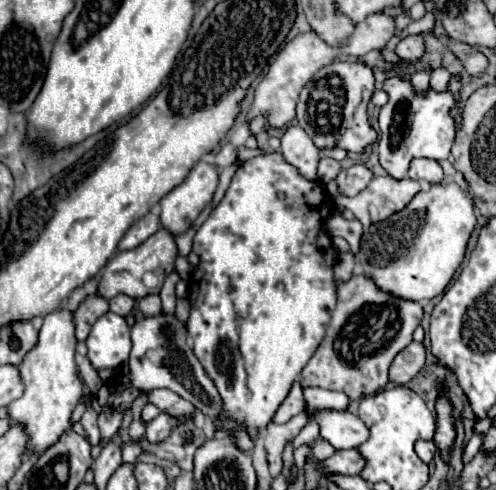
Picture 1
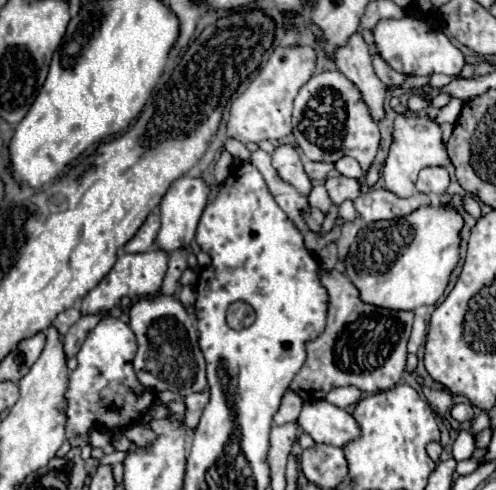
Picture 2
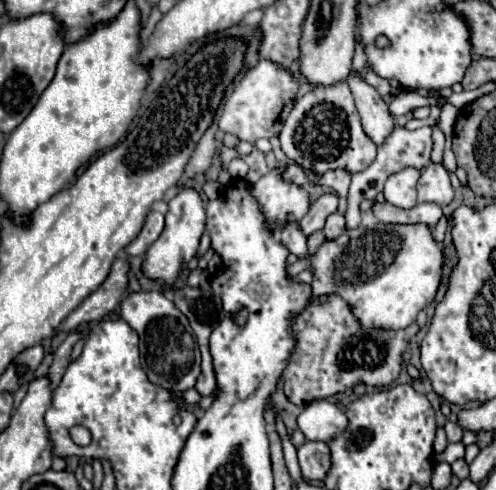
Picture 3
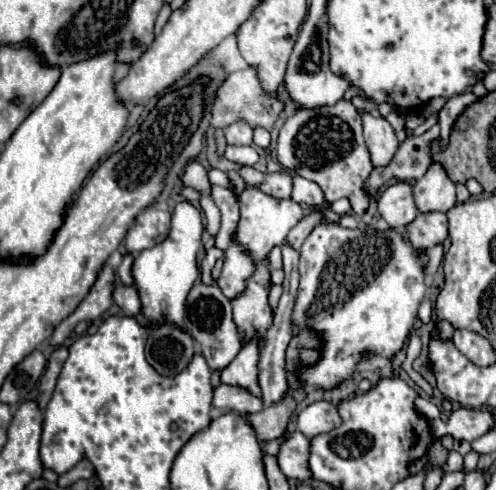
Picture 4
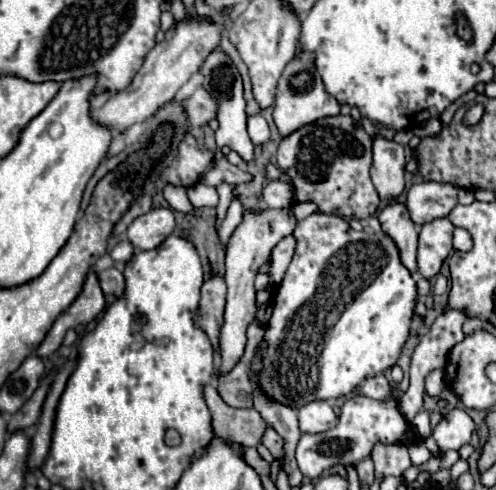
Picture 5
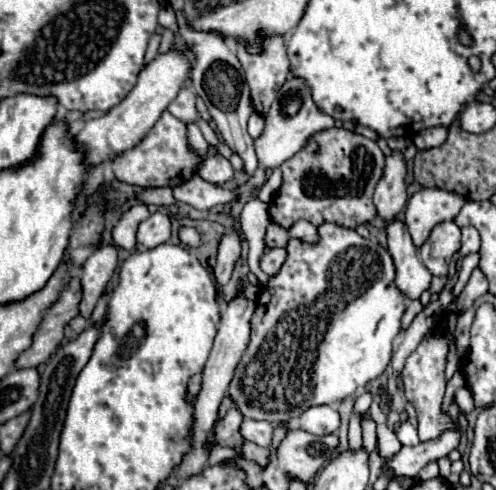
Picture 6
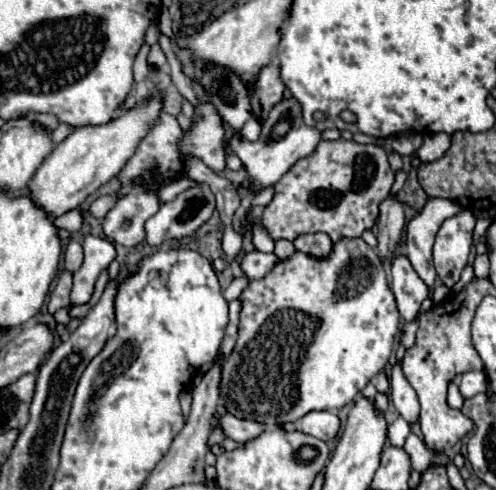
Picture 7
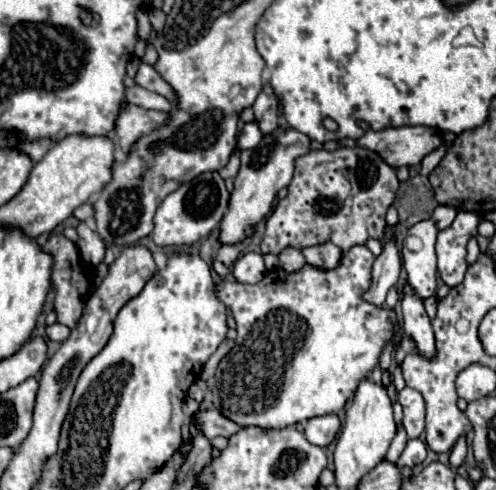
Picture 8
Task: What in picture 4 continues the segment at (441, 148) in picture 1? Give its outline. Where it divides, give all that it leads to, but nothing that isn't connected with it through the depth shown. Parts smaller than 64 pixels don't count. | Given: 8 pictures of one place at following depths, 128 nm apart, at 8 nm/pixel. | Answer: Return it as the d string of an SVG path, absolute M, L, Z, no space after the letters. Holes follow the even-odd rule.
M398 182L386 188L386 192L378 200L378 212L390 228L406 228L418 216L412 198L412 188L406 182Z

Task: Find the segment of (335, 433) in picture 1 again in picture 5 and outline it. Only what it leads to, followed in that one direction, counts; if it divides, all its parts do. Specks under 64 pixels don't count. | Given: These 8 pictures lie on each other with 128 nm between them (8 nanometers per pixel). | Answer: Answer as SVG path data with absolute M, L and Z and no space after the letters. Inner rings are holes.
M316 400L316 402L302 406L298 412L298 420L300 420L300 430L308 432L308 434L326 432L326 430L334 428L338 422L332 406L324 400Z

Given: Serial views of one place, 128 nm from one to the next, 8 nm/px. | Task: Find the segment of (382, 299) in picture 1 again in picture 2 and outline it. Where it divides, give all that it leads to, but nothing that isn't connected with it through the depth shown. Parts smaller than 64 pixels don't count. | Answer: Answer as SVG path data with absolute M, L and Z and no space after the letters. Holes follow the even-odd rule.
M340 270L322 274L322 286L328 292L326 328L320 336L316 336L306 344L308 358L300 368L300 372L294 376L294 380L290 382L290 390L294 390L300 396L310 394L310 400L320 400L330 390L348 384L358 386L362 392L380 392L396 386L406 370L406 344L412 330L414 312L388 312L382 308L372 308L370 304L360 304L356 288L352 288L352 282Z

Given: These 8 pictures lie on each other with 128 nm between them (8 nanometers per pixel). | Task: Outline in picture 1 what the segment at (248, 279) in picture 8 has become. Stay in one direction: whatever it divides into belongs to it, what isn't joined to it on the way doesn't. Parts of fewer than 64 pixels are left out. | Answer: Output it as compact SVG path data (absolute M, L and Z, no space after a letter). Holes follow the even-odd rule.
M364 164L350 166L336 176L336 184L338 184L338 190L342 196L360 194L368 186L370 180L372 180L372 172Z

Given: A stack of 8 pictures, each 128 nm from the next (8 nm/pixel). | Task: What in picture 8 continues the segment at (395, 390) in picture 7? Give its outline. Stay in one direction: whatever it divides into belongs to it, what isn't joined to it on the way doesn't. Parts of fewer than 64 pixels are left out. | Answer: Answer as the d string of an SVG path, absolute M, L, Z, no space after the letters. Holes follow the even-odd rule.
M414 388L400 390L400 404L404 408L404 430L408 438L420 438L424 432L424 398Z

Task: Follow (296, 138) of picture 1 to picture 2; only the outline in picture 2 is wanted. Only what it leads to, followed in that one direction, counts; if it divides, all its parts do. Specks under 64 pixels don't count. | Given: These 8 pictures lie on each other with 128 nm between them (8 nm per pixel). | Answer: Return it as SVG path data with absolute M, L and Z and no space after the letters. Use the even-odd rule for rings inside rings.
M278 146L272 154L272 164L278 174L278 178L292 188L296 188L298 194L302 194L306 200L310 196L310 180L306 178L302 170L302 156L300 150L294 146Z

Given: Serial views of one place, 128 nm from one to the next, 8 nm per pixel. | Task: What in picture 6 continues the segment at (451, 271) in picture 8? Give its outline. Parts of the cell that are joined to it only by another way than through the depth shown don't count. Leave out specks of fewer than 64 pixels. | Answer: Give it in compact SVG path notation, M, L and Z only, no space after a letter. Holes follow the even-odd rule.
M442 222L432 230L430 238L420 248L422 262L432 276L448 276L448 264L462 246L460 238L462 232L454 222Z

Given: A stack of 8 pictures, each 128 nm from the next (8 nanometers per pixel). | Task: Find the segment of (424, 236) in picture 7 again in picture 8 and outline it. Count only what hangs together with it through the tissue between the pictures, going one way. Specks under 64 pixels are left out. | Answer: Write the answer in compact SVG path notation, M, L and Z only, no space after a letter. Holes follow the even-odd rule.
M432 220L418 222L408 230L402 246L402 260L408 272L408 286L420 300L436 296L436 226Z

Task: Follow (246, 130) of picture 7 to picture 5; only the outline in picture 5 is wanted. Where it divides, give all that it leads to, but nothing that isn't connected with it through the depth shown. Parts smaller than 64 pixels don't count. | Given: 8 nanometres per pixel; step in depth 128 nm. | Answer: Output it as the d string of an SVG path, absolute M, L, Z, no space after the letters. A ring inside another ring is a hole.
M252 114L248 118L248 134L250 134L250 140L254 144L264 144L268 142L270 138L270 128L268 128L268 122L264 120L262 114Z

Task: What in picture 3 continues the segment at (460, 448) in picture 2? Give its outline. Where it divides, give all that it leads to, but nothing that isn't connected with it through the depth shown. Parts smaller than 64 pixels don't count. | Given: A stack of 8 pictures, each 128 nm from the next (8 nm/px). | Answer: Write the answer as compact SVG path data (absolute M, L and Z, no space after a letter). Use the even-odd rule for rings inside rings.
M456 442L456 444L448 444L444 452L434 454L434 462L448 462L448 464L452 464L454 460L458 460L462 456L464 456L464 446L462 446L462 442Z

